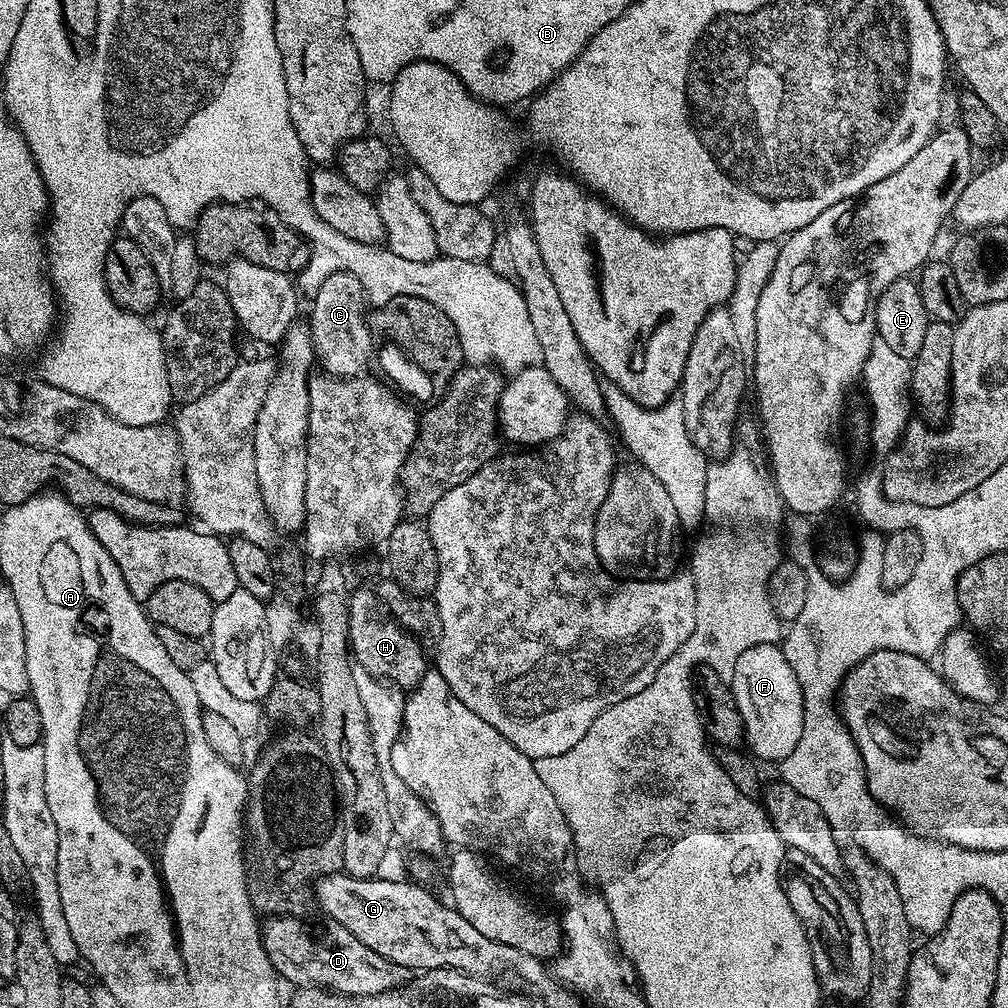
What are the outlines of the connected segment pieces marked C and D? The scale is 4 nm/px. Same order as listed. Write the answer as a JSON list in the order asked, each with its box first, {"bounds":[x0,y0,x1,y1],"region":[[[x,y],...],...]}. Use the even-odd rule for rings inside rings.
[{"bounds":[306,272,374,376],"region":[[[335,272],[330,274],[330,278],[326,278],[326,282],[322,282],[322,286],[318,286],[318,294],[311,297],[312,313],[306,319],[306,327],[312,334],[312,347],[316,349],[316,360],[318,361],[325,373],[329,376],[359,376],[365,371],[364,368],[374,356],[374,337],[370,327],[369,317],[364,316],[364,308],[366,309],[366,297],[362,282],[358,282],[358,278],[354,278],[352,272]]]},{"bounds":[260,916,406,996],"region":[[[270,916],[260,925],[262,946],[266,950],[266,958],[270,958],[270,966],[274,966],[277,977],[281,981],[289,980],[292,986],[315,986],[341,996],[373,996],[386,990],[402,988],[406,983],[406,969],[401,964],[390,962],[390,958],[382,958],[370,946],[365,946],[346,930],[346,926],[329,923],[328,928],[320,928],[311,932],[304,925],[305,921],[298,916]]]}]

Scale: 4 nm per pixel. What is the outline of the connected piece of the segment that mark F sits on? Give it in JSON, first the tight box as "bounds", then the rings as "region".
{"bounds":[730,644,804,762],"region":[[[759,644],[742,650],[730,683],[734,702],[738,702],[742,714],[744,738],[751,755],[760,762],[784,761],[790,750],[798,746],[798,738],[802,738],[804,711],[802,686],[798,686],[798,678],[794,678],[794,670],[790,670],[790,662],[786,662],[783,647],[780,644]]]}

